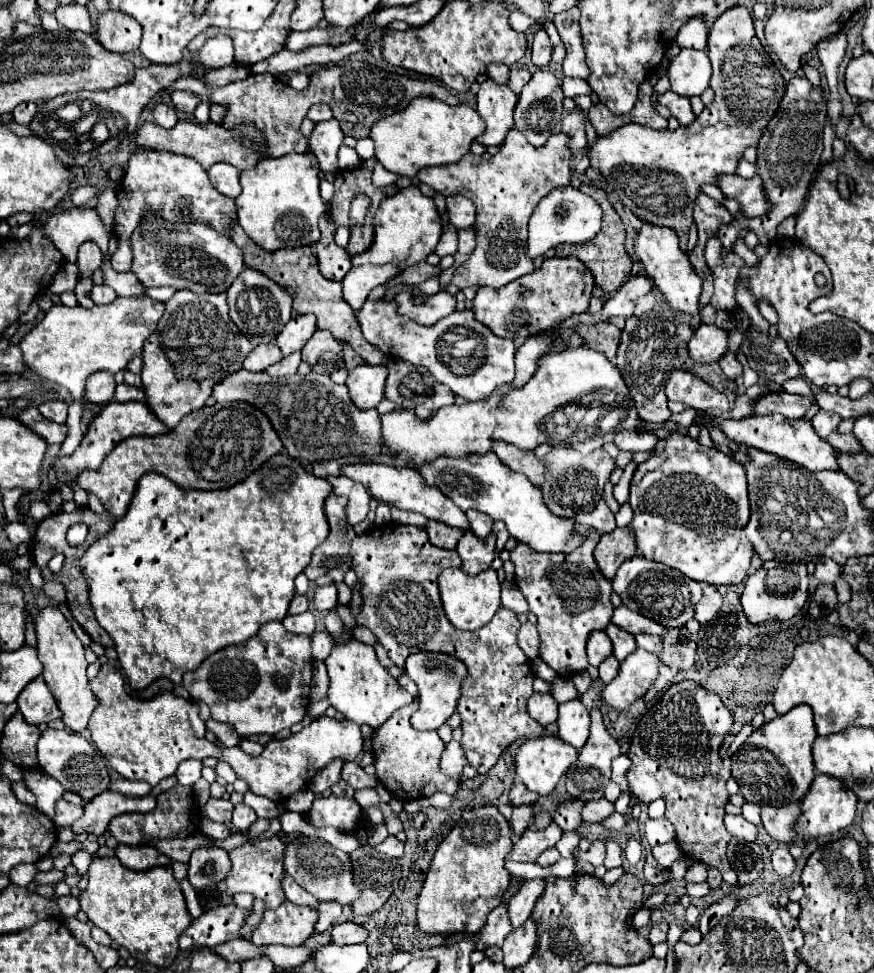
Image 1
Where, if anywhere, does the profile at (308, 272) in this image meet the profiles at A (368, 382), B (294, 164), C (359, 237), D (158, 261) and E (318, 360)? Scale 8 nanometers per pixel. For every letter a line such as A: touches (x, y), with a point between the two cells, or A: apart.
A: touches (376, 364)
B: touches (267, 250)
C: apart
D: touches (238, 248)
E: touches (332, 335)

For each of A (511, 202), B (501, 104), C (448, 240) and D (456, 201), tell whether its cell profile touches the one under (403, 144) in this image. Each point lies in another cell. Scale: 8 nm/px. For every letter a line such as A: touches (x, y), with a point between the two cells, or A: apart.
A: touches (441, 164)
B: touches (482, 120)
C: apart
D: apart

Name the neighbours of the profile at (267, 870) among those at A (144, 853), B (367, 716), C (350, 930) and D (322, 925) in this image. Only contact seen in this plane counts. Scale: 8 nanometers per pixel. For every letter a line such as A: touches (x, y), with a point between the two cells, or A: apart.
A: apart
B: apart
C: apart
D: apart

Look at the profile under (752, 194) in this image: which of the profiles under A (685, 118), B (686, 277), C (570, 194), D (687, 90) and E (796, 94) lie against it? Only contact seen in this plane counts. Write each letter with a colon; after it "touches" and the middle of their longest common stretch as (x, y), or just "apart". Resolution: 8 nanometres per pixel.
A: apart
B: apart
C: apart
D: apart
E: touches (764, 196)

